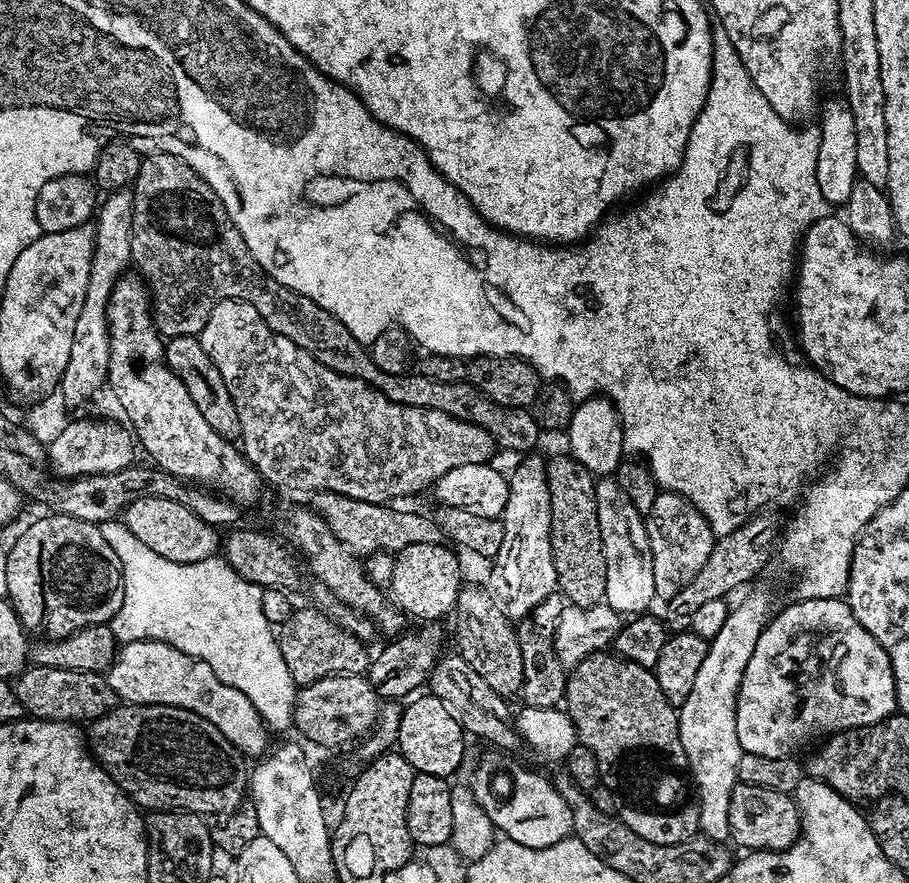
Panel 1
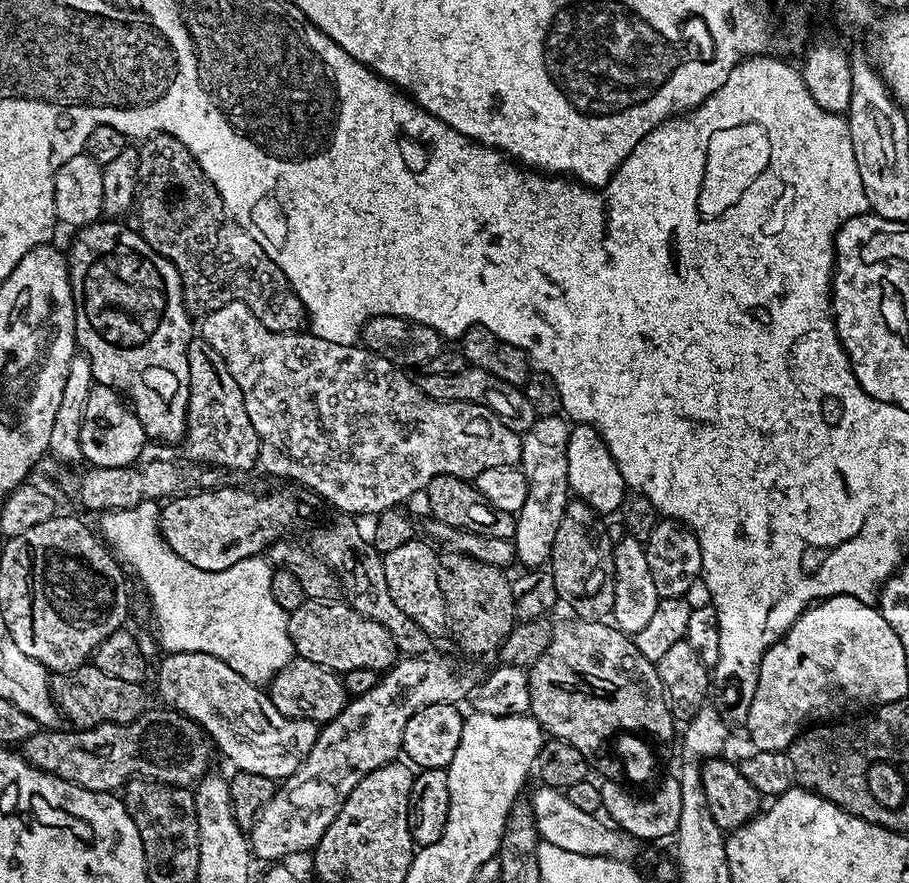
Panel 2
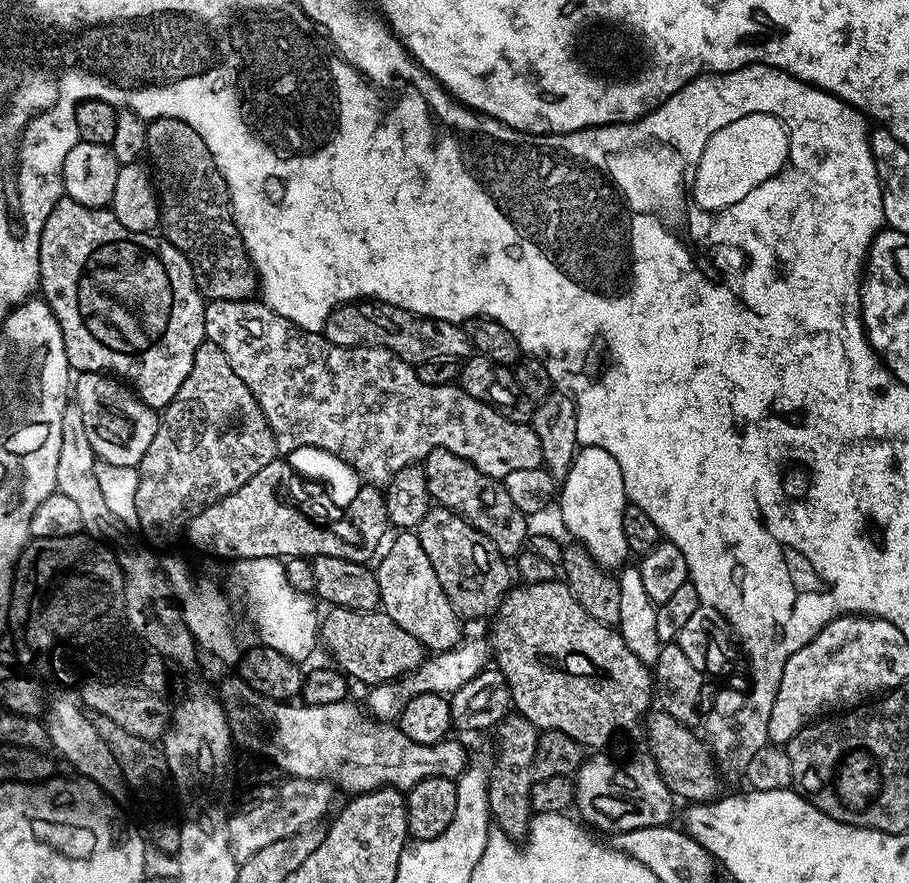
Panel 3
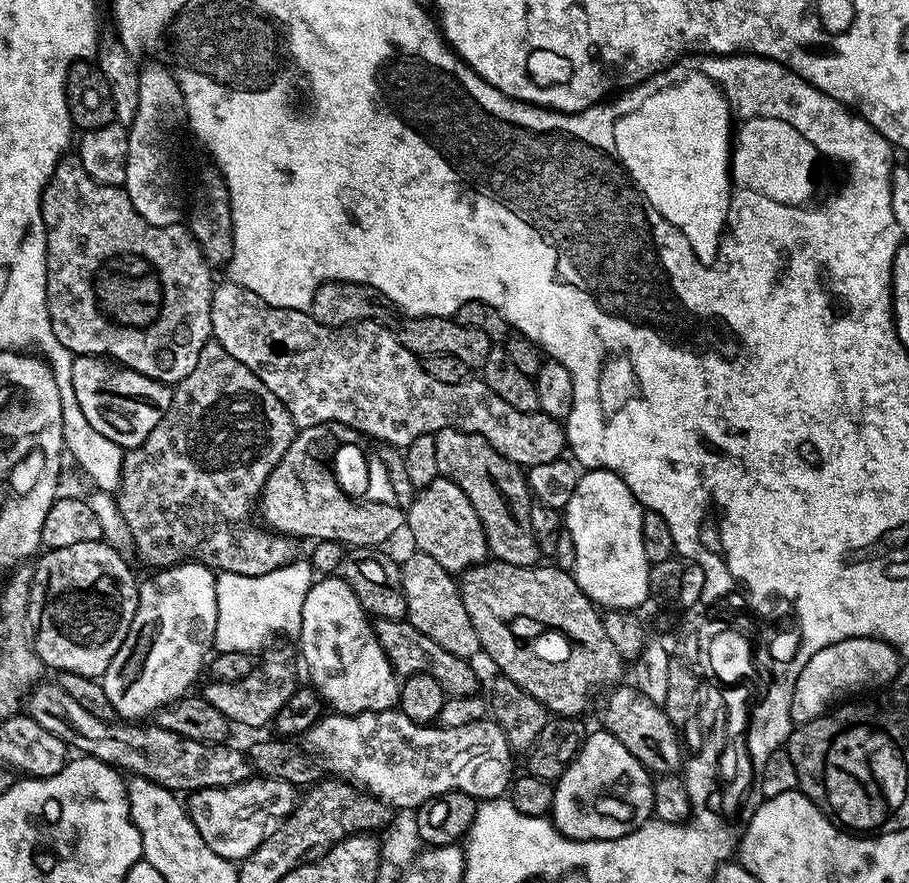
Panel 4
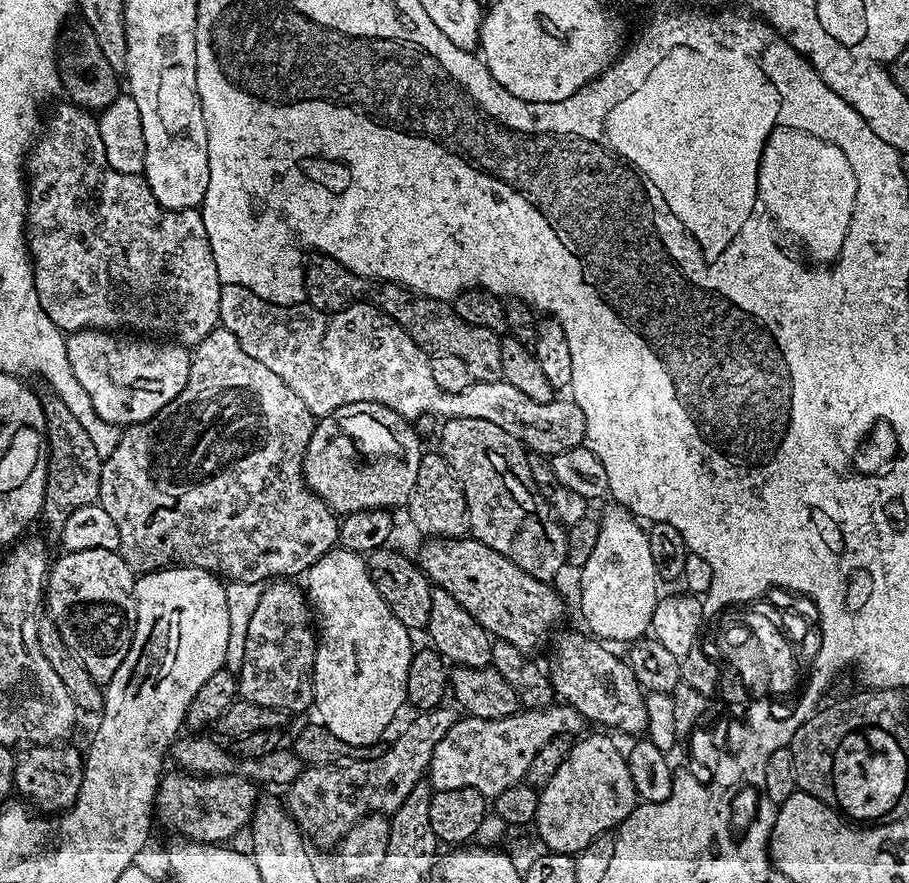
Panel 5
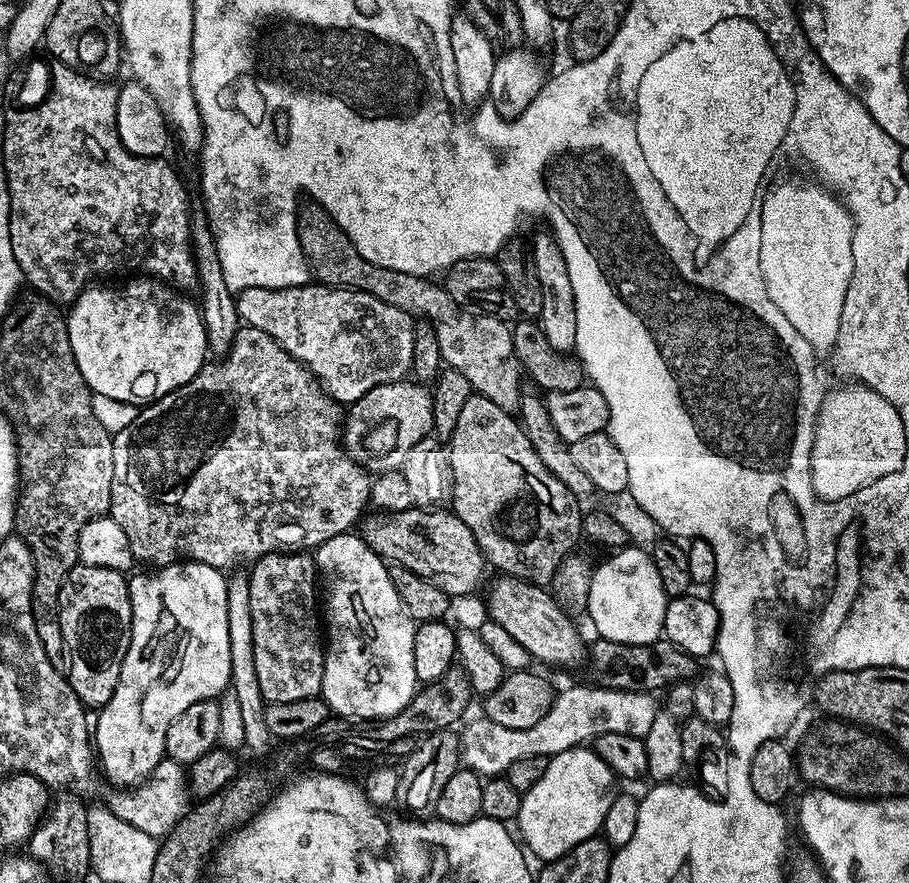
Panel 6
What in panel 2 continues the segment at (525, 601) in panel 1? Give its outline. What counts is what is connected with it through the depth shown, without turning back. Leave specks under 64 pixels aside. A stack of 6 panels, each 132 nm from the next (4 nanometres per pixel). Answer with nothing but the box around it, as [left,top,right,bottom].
[513,414,570,568]

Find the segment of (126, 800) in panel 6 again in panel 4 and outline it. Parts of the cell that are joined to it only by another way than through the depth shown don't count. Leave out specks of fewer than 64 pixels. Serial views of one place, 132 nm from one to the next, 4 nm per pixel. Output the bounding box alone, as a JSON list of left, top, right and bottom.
[187,778,298,862]

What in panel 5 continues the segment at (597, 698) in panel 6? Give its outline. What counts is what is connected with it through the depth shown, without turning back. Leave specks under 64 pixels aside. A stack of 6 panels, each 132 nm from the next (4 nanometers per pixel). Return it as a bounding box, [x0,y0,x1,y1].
[426,702,584,798]

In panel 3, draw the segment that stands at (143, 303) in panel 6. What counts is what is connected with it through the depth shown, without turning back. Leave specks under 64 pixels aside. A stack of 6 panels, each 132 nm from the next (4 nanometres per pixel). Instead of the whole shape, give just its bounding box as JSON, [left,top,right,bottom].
[74,372,160,468]

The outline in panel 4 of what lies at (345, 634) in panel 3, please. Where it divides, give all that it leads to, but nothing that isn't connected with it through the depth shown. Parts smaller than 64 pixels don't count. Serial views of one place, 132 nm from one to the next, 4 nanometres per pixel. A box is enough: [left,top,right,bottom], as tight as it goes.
[374,619,480,696]

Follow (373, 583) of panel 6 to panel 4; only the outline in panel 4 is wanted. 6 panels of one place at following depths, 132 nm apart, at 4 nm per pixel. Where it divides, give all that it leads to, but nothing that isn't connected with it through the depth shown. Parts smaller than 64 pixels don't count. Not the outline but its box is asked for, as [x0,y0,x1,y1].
[298,574,401,714]

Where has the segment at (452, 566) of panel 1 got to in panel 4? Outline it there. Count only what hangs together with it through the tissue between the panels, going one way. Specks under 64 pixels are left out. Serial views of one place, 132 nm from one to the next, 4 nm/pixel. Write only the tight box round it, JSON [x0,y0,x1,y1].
[402,551,482,661]

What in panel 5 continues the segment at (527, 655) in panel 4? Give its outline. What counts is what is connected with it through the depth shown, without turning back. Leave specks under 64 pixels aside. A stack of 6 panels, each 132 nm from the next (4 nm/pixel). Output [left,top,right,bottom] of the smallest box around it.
[418,538,564,653]

